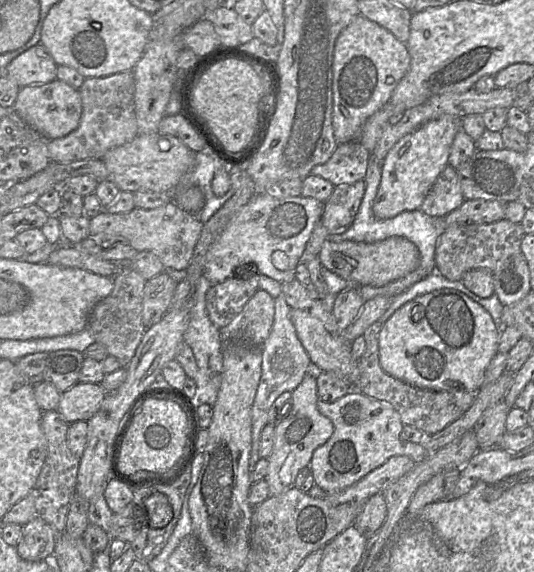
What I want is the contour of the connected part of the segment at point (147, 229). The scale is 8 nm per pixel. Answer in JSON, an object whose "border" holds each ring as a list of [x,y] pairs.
{"border":[[[171,200],[158,208],[135,207],[129,212],[118,214],[109,213],[103,209],[90,219],[89,237],[107,243],[113,237],[120,236],[138,252],[154,252],[165,266],[165,270],[186,270],[191,262],[203,225],[204,223],[195,214],[183,210]]]}

